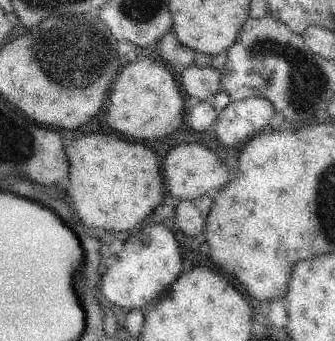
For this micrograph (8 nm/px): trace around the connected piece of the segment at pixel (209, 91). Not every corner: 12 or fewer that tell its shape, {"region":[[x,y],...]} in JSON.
{"region":[[213,67],[185,69],[180,88],[200,102],[211,103],[220,73]]}

